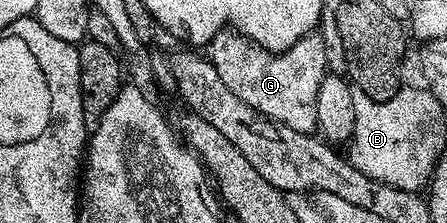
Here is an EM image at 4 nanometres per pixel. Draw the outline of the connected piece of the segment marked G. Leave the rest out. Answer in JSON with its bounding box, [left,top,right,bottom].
[206,28,327,134]

